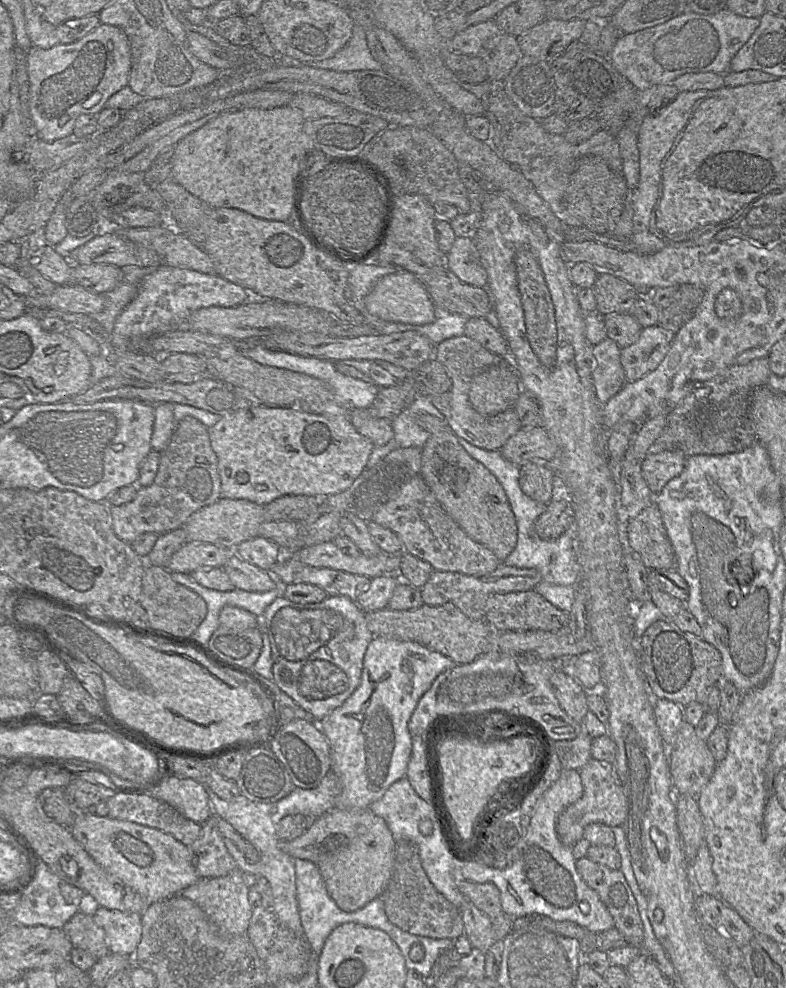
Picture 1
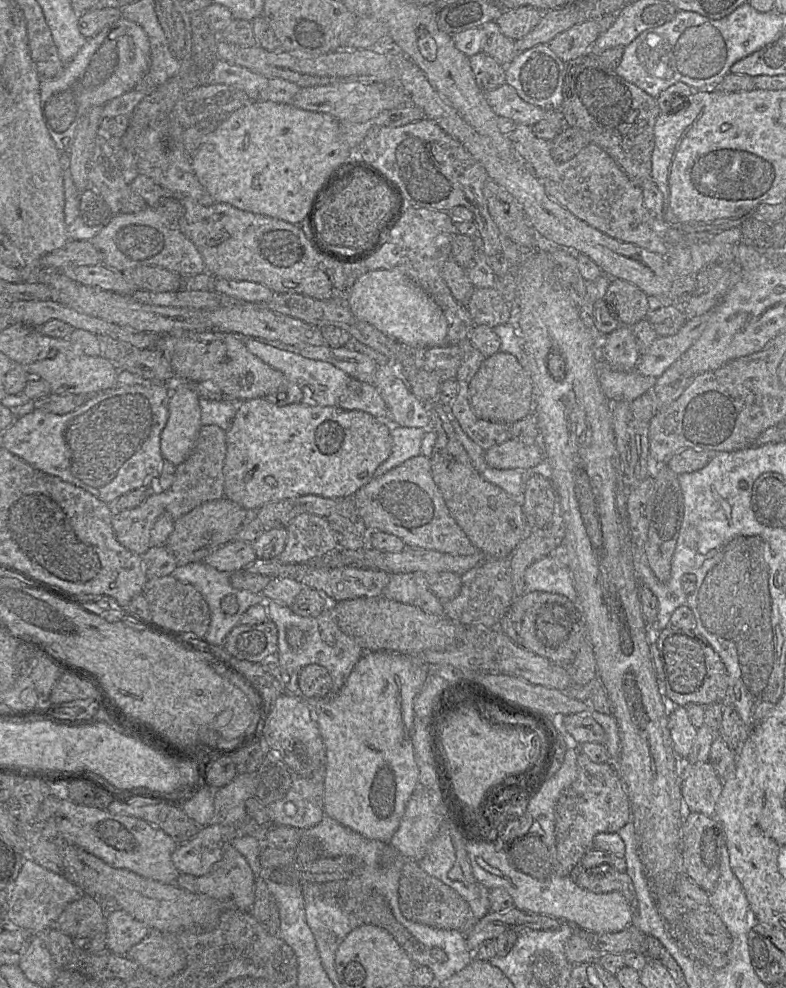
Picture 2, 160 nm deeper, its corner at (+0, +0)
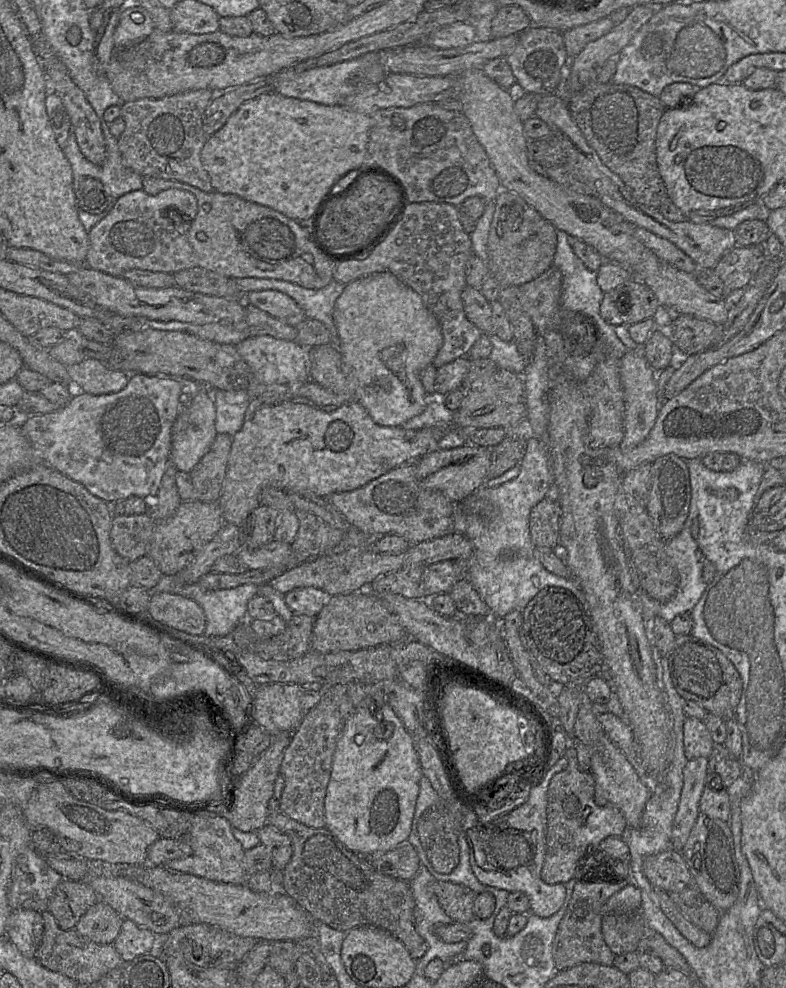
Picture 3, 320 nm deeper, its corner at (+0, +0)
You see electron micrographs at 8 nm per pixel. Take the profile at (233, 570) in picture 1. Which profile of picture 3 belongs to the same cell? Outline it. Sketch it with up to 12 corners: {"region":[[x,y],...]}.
{"region":[[314,587],[284,595],[293,614],[316,618],[331,595]]}

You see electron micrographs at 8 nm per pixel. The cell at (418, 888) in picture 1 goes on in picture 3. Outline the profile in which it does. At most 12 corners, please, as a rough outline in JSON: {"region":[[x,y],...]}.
{"region":[[436,881],[433,891],[454,923],[474,919],[477,893],[467,886]]}

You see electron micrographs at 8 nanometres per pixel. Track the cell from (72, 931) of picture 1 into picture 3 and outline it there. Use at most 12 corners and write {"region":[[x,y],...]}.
{"region":[[63,879],[47,911],[65,931],[98,902],[84,881]]}

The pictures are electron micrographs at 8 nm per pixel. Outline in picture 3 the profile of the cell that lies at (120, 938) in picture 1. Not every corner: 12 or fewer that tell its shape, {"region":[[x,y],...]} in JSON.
{"region":[[124,919],[112,945],[124,963],[160,956],[160,938]]}

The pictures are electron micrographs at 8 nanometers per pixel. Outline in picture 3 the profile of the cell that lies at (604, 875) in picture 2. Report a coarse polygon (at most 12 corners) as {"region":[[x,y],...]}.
{"region":[[612,875],[577,880],[554,937],[559,971],[612,966],[603,904],[630,884]]}

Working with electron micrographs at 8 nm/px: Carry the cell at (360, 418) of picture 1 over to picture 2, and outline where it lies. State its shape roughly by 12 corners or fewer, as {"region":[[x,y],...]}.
{"region":[[352,378],[340,397],[344,410],[389,421],[374,385]]}

